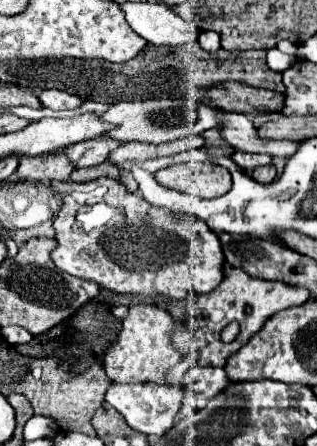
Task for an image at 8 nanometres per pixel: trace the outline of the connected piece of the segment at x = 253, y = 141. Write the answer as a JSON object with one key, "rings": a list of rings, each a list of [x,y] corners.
{"rings":[[[223,113],[221,135],[229,145],[241,151],[249,151],[249,153],[289,157],[297,151],[295,141],[273,141],[273,139],[259,137],[255,125],[245,115],[239,115],[239,113]]]}

